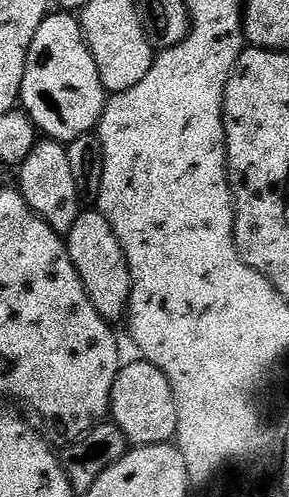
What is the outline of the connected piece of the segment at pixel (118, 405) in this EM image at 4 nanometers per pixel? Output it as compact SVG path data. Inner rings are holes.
M135 360L129 364L121 365L118 376L114 380L112 389L112 404L110 407L111 421L128 437L133 447L138 446L163 446L171 443L176 436L176 405L174 404L174 392L154 368L154 364L143 360Z

